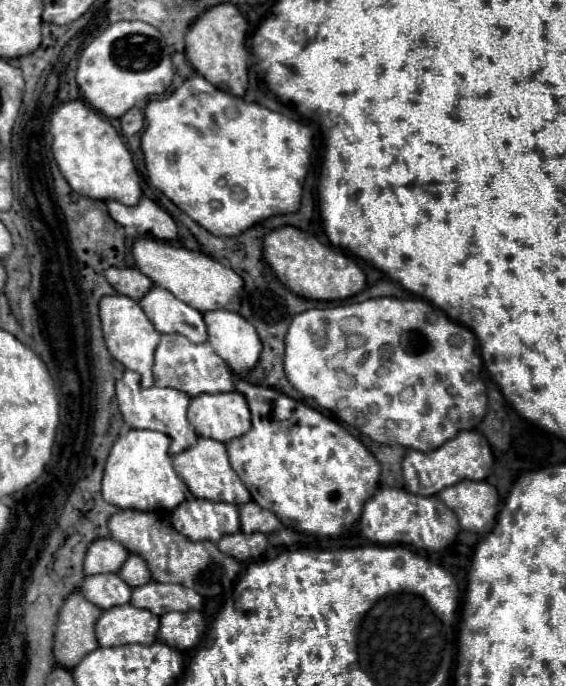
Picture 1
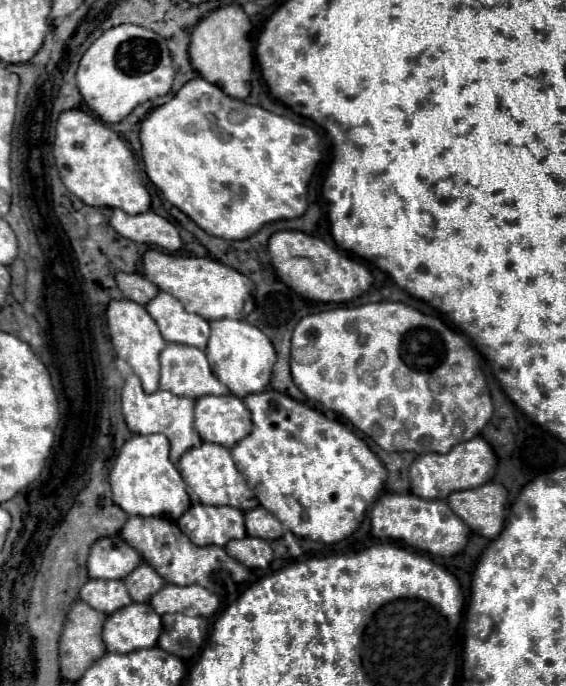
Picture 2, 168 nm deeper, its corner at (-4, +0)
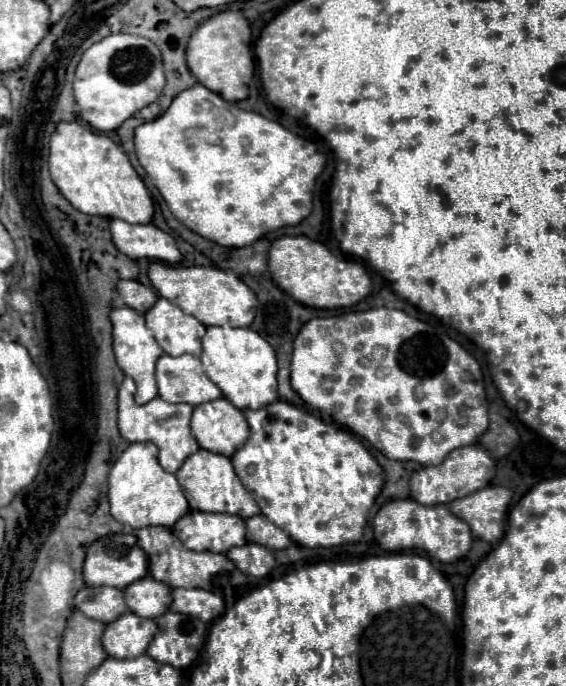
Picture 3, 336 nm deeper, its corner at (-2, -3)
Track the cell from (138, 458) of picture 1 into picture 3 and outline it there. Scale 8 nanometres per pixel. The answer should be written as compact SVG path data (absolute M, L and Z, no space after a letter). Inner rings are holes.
M131 443L121 457L115 461L111 473L109 473L109 505L111 505L111 515L123 523L125 527L131 529L141 529L141 527L151 527L151 525L163 525L163 527L173 527L181 515L189 511L189 503L181 491L181 485L173 473L167 473L159 465L159 449L153 443Z

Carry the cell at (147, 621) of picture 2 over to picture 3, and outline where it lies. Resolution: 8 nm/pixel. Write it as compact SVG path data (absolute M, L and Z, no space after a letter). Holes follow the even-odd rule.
M129 611L105 627L103 647L109 657L133 659L147 651L157 631L155 619L139 617Z

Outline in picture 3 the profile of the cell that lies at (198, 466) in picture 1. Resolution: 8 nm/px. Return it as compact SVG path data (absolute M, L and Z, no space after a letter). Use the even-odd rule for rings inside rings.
M199 449L189 459L185 459L185 463L181 465L181 469L175 475L177 475L177 481L181 483L181 487L187 491L187 495L193 499L195 509L199 509L199 511L231 513L231 515L239 515L243 519L261 513L253 495L237 479L231 459L225 455L211 453L207 449Z

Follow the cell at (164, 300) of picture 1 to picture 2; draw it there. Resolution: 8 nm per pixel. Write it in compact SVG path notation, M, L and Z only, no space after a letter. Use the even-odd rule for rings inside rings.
M159 292L147 304L147 312L157 322L161 336L167 342L205 350L209 340L209 322L197 314L185 312L183 304L175 296L167 292Z

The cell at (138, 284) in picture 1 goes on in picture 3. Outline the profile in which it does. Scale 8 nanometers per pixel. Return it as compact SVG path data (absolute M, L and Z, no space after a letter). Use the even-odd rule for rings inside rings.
M121 279L117 283L117 291L119 291L121 299L125 301L125 305L133 307L141 315L145 315L147 309L157 301L157 293L151 287L141 285L139 281L125 281L125 279Z

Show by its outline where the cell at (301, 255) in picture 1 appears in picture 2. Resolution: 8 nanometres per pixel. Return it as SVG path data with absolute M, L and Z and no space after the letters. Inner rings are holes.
M297 230L275 232L269 238L267 248L278 279L285 282L289 288L293 288L305 300L347 302L359 298L372 286L373 276L363 262L353 260L333 245L311 234L297 232Z

